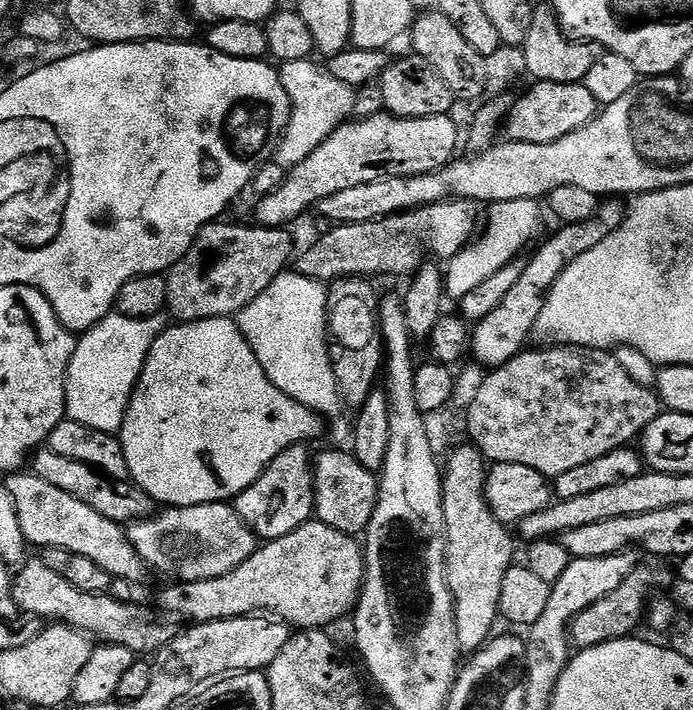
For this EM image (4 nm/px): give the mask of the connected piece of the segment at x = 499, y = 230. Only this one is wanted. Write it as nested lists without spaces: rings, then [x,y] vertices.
[[[515,200],[514,202],[498,202],[487,209],[488,225],[446,264],[446,292],[449,297],[459,298],[470,294],[490,274],[498,274],[512,260],[521,255],[520,251],[532,240],[532,235],[540,228],[541,205],[535,200]]]

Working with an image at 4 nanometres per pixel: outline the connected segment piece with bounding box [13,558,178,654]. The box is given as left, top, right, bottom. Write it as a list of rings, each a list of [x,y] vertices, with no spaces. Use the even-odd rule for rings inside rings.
[[[39,558],[29,559],[15,573],[13,598],[21,613],[29,612],[32,616],[41,616],[42,619],[48,620],[44,622],[66,624],[97,641],[106,644],[121,644],[137,654],[143,654],[143,652],[155,654],[178,635],[177,629],[172,629],[168,624],[159,624],[158,621],[145,616],[143,607],[118,602],[111,594],[102,596],[82,594],[82,590],[70,586],[63,572],[49,570],[46,562],[42,562]]]

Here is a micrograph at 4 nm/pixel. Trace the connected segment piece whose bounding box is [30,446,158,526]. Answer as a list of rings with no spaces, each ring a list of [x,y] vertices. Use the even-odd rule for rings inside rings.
[[[41,446],[30,457],[31,475],[42,478],[42,482],[50,482],[50,486],[58,486],[58,490],[66,490],[70,498],[78,498],[78,502],[86,502],[90,510],[98,510],[102,518],[110,518],[121,526],[131,525],[137,520],[146,520],[157,511],[158,505],[150,494],[143,492],[137,484],[127,480],[109,480],[107,476],[86,466],[82,462],[74,462],[70,458],[62,458],[62,454],[54,454],[46,446]]]

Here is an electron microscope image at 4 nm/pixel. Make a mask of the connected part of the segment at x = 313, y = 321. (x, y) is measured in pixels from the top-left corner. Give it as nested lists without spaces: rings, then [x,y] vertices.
[[[295,270],[281,272],[274,282],[270,282],[270,286],[266,286],[266,290],[262,290],[262,294],[258,294],[258,298],[254,298],[254,302],[238,313],[238,323],[266,378],[270,378],[282,394],[294,398],[324,418],[342,412],[340,393],[336,390],[336,379],[330,367],[330,340],[327,335],[320,336],[320,328],[324,330],[328,327],[328,293],[318,280],[304,279]]]

